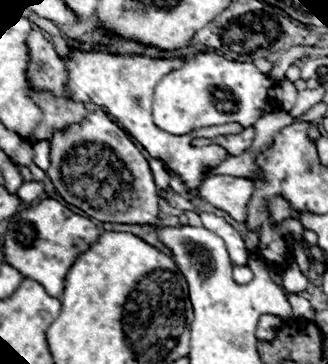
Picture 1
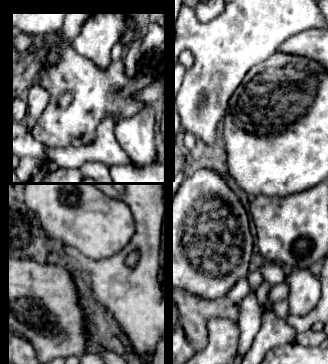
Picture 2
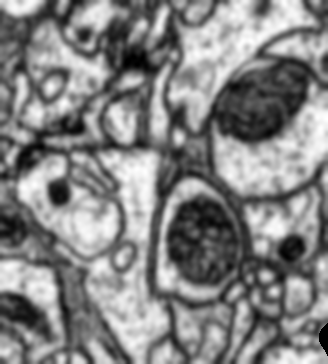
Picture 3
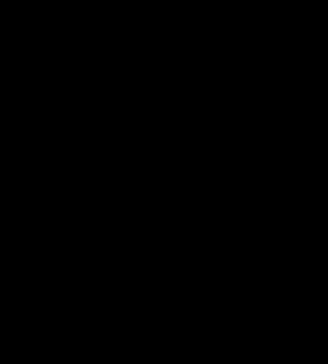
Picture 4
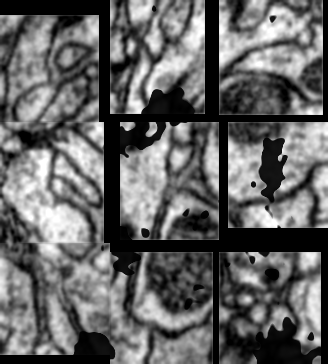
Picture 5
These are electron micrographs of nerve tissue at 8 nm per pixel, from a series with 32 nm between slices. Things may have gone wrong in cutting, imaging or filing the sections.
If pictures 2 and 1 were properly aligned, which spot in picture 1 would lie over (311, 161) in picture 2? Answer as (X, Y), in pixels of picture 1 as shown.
(86, 295)

